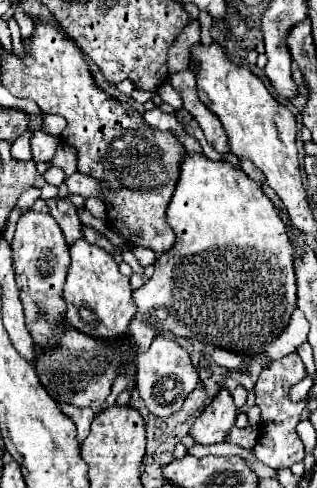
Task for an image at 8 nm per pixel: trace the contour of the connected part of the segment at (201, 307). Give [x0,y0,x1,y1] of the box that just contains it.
[34,154,296,408]

